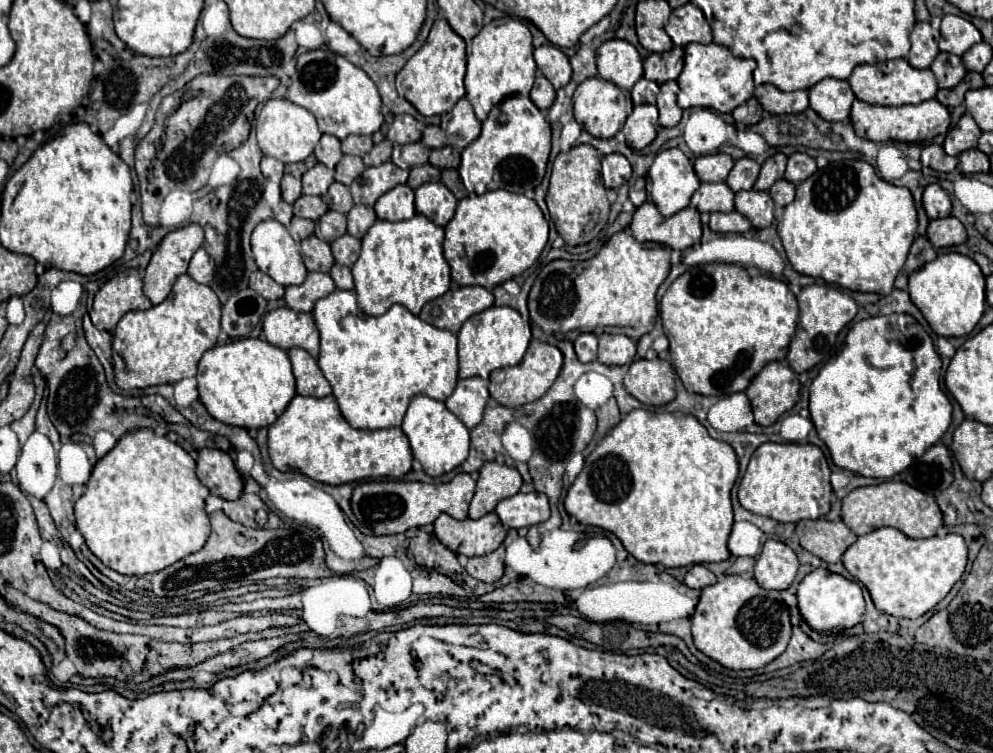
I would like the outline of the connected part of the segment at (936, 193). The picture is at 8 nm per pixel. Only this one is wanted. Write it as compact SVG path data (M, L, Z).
M928 184L924 188L924 198L922 198L924 210L928 214L928 218L946 218L950 216L950 196L938 186L938 184Z

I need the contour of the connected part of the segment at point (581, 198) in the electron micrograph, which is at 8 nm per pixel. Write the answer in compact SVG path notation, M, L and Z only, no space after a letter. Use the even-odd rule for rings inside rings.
M580 144L568 152L560 152L552 164L545 200L554 226L568 246L590 242L606 226L611 203L608 202L606 188L600 184L600 170L600 152L590 144Z

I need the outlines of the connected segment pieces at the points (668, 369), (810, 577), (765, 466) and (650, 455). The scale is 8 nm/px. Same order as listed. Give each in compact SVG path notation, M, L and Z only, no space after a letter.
M634 360L624 376L624 388L642 404L662 406L674 400L674 368L670 362L654 360Z
M816 568L810 574L806 574L798 586L798 608L802 618L808 622L810 628L818 632L828 632L828 630L846 630L852 628L860 622L864 614L864 598L862 598L862 588L858 582L848 580L840 574L828 572L826 568Z
M766 442L758 446L738 486L738 502L746 510L774 518L778 522L796 524L804 518L822 518L830 510L830 498L830 468L824 452L814 444Z
M632 410L590 452L564 498L564 508L580 524L598 526L616 534L624 548L640 562L662 564L666 568L722 562L730 558L726 538L734 522L730 490L736 478L738 458L734 448L714 440L694 416L680 418L678 414Z

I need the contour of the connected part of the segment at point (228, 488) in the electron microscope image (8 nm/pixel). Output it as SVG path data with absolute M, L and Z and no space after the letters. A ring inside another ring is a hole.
M202 448L196 460L198 478L210 490L210 494L226 500L236 500L242 494L242 478L232 458L218 448Z

